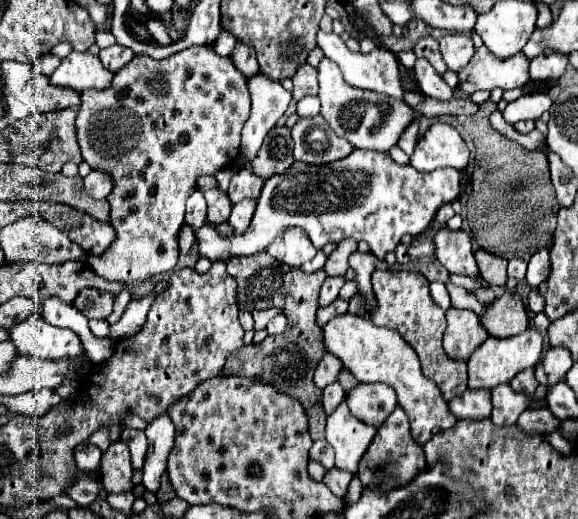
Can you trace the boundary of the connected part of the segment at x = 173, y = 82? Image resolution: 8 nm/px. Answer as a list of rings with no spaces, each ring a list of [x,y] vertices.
[[[192,46],[192,48],[186,48],[178,54],[168,56],[164,60],[152,60],[146,54],[136,54],[132,58],[132,62],[128,62],[128,66],[124,66],[124,70],[118,70],[114,74],[112,86],[108,86],[104,90],[84,90],[80,96],[82,96],[82,104],[80,104],[78,118],[76,118],[76,134],[78,134],[82,160],[86,164],[90,164],[92,168],[98,168],[98,170],[112,174],[114,188],[108,194],[108,202],[112,208],[112,226],[116,230],[116,240],[112,242],[112,246],[102,256],[88,256],[86,262],[98,276],[102,276],[106,280],[122,280],[122,282],[126,282],[126,288],[134,288],[136,284],[174,268],[174,264],[178,260],[178,234],[180,234],[180,228],[184,226],[186,200],[196,190],[196,178],[200,174],[216,174],[218,170],[226,168],[238,156],[240,132],[242,132],[242,126],[250,114],[250,94],[248,94],[246,78],[244,78],[244,74],[240,74],[240,70],[236,70],[236,66],[232,66],[230,58],[218,56],[212,46]]]

